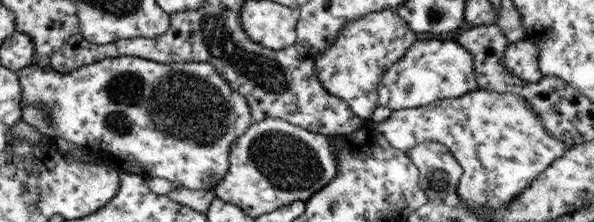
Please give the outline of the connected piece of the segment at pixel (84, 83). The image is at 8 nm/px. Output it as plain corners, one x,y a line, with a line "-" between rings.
120,56
106,58
97,61
96,64
83,65
72,72
60,73
48,64
46,66
32,64
19,69
17,73
20,75
22,106
34,105
34,109
44,109
47,119
52,124
52,131
54,131
54,135
51,137
53,141
64,139
72,145
78,145
80,149
86,151
86,154
94,156
97,163
110,165
120,173
132,173
146,179
160,177
172,181
174,185
178,183
184,189
210,189
210,191
216,189
221,180
224,180
229,173
230,148
234,141
240,139
252,127
254,122
248,99
234,90
225,80
224,75
208,62
163,64
162,62
150,61
149,58

